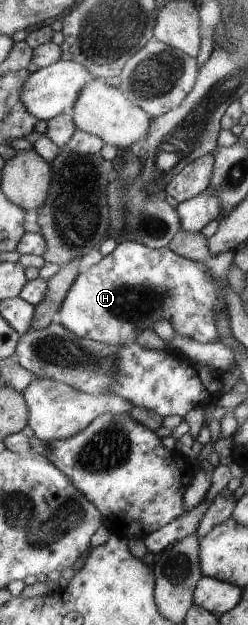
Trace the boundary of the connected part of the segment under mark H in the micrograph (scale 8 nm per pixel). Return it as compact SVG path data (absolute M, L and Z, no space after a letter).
M126 241L103 256L100 262L79 274L64 299L56 320L83 338L109 344L116 349L129 346L135 341L134 337L139 335L139 331L152 330L161 319L167 319L179 335L202 344L214 344L221 342L218 315L226 310L228 311L228 305L222 281L209 271L205 262L199 263L181 257L169 246L154 250L142 243Z

